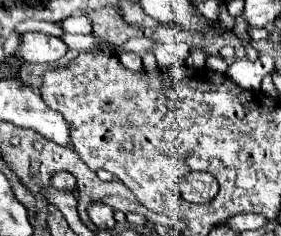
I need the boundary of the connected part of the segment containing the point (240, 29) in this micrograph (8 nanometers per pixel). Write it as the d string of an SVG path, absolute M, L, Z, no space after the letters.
M237 16L237 18L235 18L235 26L231 28L231 32L233 32L247 48L251 48L251 38L249 38L249 34L247 34L247 24L245 24L243 16Z

